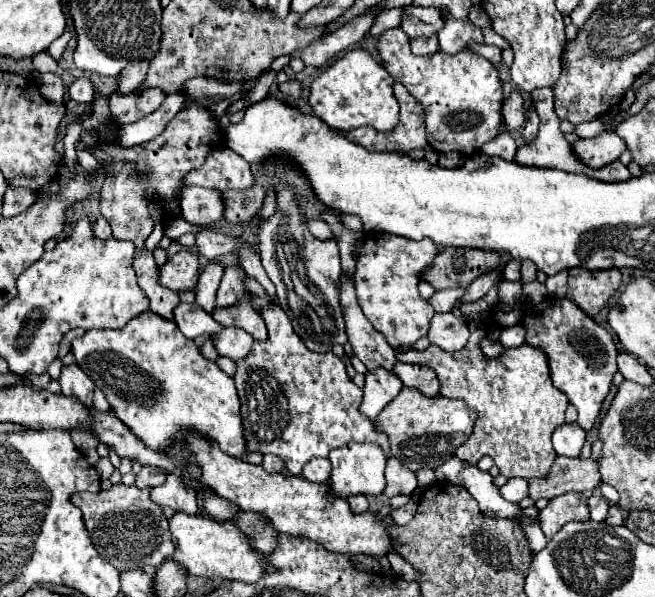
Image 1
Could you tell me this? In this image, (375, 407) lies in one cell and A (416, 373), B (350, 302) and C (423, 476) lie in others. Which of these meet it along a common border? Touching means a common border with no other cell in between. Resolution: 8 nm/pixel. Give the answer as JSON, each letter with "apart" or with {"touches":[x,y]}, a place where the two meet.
{"A":{"touches":[398,377]},"B":{"touches":[380,367]},"C":"apart"}

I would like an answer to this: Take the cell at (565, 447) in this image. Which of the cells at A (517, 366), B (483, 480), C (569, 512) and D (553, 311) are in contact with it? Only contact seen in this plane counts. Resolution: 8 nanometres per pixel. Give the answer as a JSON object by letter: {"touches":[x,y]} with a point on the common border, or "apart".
{"A":{"touches":[551,438]},"B":"apart","C":"apart","D":{"touches":[580,427]}}

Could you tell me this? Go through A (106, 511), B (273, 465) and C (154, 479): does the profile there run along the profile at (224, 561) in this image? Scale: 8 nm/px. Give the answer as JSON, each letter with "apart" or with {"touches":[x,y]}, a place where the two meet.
{"A":{"touches":[170,540]},"B":"apart","C":"apart"}

